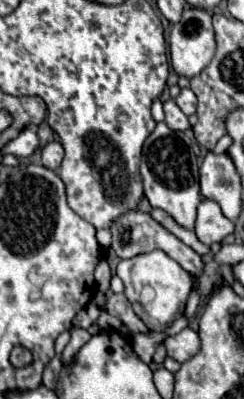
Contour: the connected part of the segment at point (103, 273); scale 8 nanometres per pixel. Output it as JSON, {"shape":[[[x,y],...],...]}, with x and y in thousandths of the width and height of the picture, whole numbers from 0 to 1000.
{"shape":[[[418,649],[402,659],[402,674],[393,674],[385,694],[393,694],[402,724],[426,729],[426,734],[443,734],[443,724],[451,724],[451,669],[443,669],[443,654],[434,649]]]}

